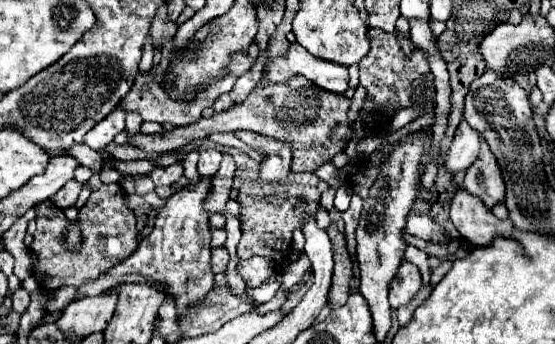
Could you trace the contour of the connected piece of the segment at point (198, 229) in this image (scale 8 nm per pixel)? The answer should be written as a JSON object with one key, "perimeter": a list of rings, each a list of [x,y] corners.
{"perimeter":[[[202,178],[198,184],[188,184],[182,190],[174,192],[158,214],[150,236],[146,236],[140,246],[136,248],[130,258],[102,274],[92,282],[78,286],[78,296],[98,296],[116,284],[122,282],[138,282],[160,286],[166,296],[174,298],[178,318],[182,318],[192,306],[202,304],[214,286],[214,274],[210,268],[210,228],[208,228],[208,214],[202,210],[202,202],[206,198],[206,190],[210,186],[210,178]]]}

